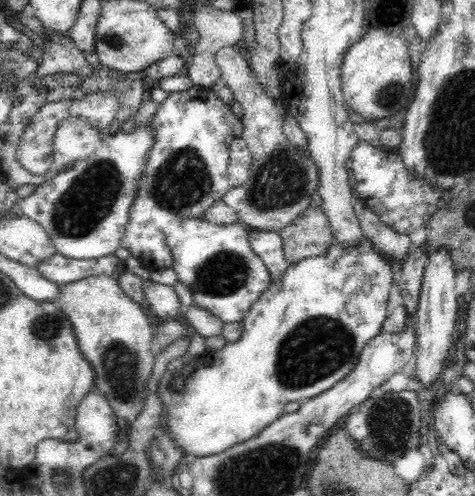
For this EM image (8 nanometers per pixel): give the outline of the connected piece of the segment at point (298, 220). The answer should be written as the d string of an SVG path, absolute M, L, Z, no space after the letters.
M312 203L294 217L280 232L288 265L328 252L334 240L329 218L321 206Z

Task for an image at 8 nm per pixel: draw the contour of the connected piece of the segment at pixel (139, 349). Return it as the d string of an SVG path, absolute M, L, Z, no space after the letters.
M89 276L82 280L72 281L70 284L61 284L56 303L71 321L80 351L88 359L88 363L96 369L95 390L106 396L118 418L134 420L148 398L145 387L152 376L152 366L154 366L156 354L151 349L152 335L155 331L155 326L152 324L153 316L126 295L120 288L117 278L113 276Z

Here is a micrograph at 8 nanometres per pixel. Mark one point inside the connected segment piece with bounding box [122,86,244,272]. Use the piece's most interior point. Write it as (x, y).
(186, 171)

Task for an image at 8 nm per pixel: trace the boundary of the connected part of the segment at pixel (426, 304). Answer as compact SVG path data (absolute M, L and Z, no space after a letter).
M439 248L429 254L415 317L417 342L415 374L417 380L424 387L428 385L434 386L439 380L444 363L449 362L455 346L452 341L452 332L454 332L454 326L456 326L454 322L456 322L456 314L458 313L458 299L454 291L456 273L451 252L447 248Z

